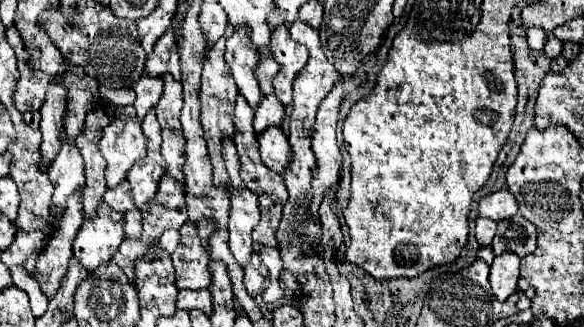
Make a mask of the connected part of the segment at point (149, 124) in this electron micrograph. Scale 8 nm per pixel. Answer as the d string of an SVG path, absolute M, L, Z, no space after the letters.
M151 108L145 114L141 122L141 130L147 136L147 156L129 170L127 180L131 184L131 192L137 208L147 210L147 202L155 196L159 180L167 170L161 156L161 126L155 118L155 108Z

